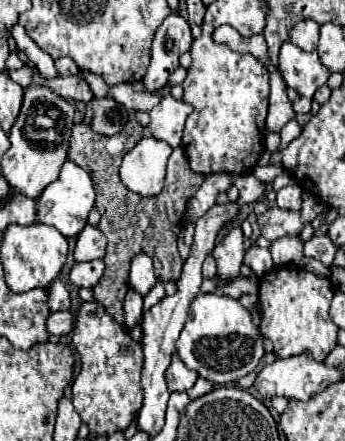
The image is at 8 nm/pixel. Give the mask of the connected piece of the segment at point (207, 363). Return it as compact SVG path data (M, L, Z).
M215 291L207 295L199 293L191 303L189 317L177 339L177 353L181 361L203 379L215 385L227 385L249 375L257 367L265 349L261 333L251 321L251 313L237 299Z

